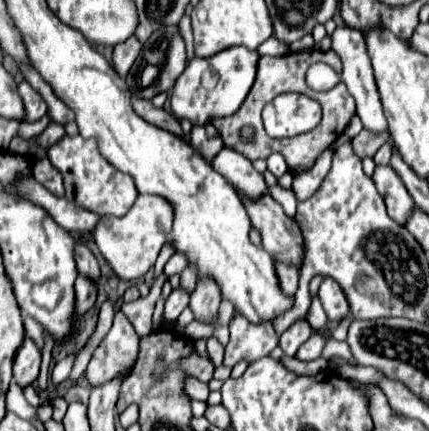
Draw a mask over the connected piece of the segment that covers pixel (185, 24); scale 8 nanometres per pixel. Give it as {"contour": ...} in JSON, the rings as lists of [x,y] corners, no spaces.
{"contour":[[[184,16],[178,23],[178,28],[181,36],[186,44],[186,53],[188,61],[195,57],[194,53],[194,38],[193,31],[191,29],[191,17]]]}

